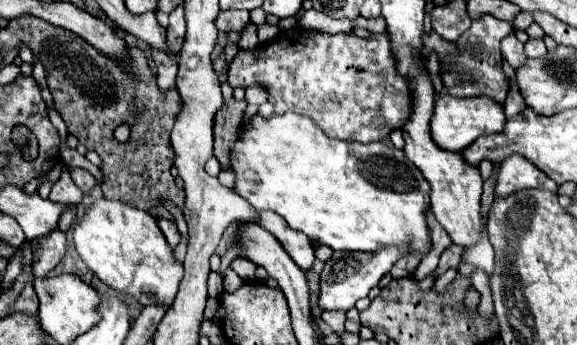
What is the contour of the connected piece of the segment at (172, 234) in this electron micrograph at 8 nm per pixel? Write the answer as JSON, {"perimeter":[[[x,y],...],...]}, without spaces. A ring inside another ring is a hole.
{"perimeter":[[[157,219],[157,223],[159,223],[159,229],[163,231],[167,243],[169,243],[171,247],[175,247],[175,245],[179,243],[179,239],[181,239],[177,225],[175,225],[173,221],[169,221],[169,219]]]}

